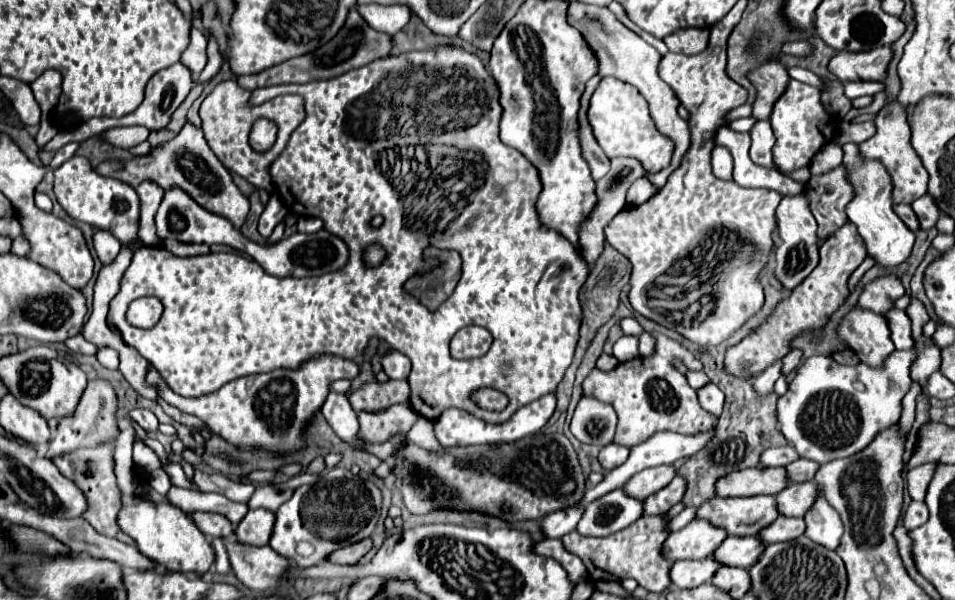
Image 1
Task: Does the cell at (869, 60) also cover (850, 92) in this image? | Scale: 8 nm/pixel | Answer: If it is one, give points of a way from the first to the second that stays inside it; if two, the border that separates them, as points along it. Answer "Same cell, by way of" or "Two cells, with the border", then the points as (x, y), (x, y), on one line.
Two cells, with the border (844, 83), (858, 81), (871, 81), (883, 83)

